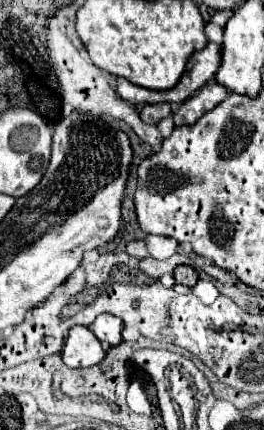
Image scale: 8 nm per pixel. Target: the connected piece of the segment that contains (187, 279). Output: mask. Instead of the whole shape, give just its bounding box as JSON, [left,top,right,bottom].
[174,265,198,287]

